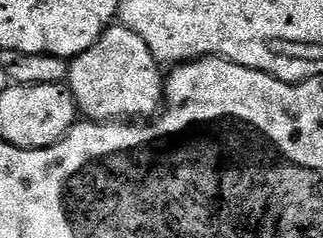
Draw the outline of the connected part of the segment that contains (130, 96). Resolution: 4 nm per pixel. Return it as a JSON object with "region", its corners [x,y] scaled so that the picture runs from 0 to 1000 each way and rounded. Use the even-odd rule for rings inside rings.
{"region":[[[372,97],[341,105],[294,185],[214,256],[207,370],[232,416],[241,479],[282,508],[471,500],[511,416],[505,290],[467,231],[467,197]]]}

